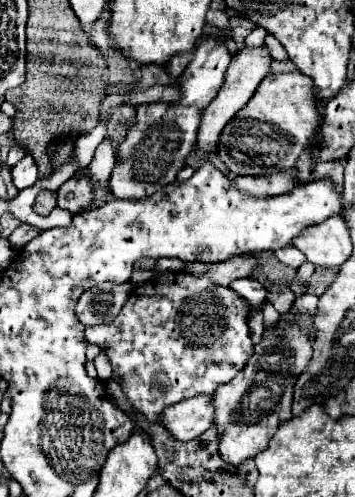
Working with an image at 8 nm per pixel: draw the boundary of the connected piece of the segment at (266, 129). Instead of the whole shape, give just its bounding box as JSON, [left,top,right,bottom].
[216,71,320,177]

